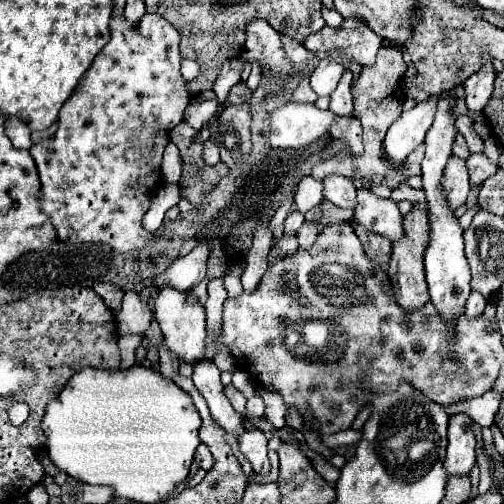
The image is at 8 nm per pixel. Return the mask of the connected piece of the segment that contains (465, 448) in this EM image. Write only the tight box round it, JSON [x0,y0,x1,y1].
[443,413,475,477]

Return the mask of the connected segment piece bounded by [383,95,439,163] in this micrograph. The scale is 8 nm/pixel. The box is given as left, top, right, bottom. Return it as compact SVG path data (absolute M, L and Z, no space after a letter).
M431 95L427 101L417 103L413 109L403 111L397 121L387 129L383 147L391 161L401 163L407 155L425 141L425 133L433 125L439 95Z

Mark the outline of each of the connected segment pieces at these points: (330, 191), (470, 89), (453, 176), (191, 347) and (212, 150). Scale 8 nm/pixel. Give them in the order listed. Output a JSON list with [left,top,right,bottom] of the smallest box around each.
[[323,175,355,209],[463,59,495,113],[443,157,469,209],[155,285,205,363],[203,141,219,167]]

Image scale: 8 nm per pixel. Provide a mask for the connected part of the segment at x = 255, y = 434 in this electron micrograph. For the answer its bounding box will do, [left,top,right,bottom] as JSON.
[239,429,269,475]

